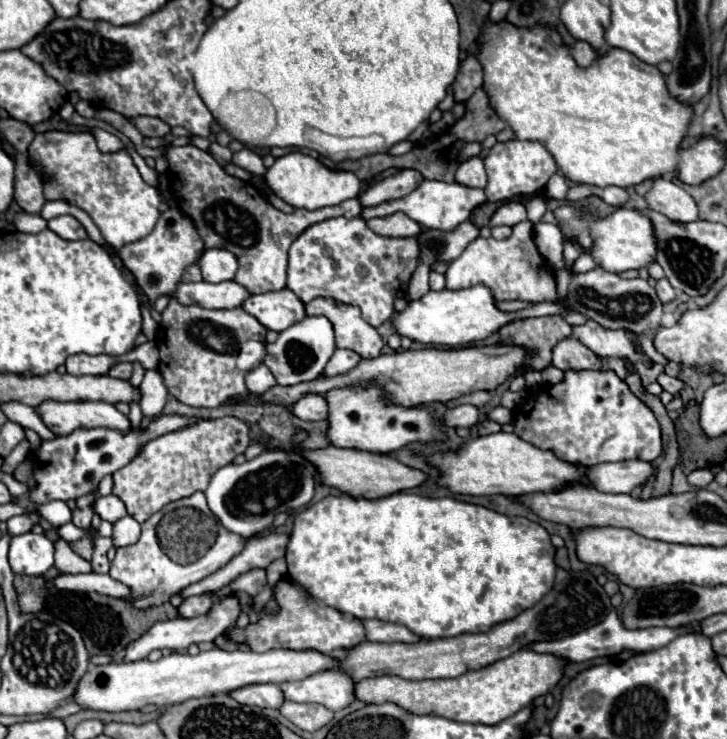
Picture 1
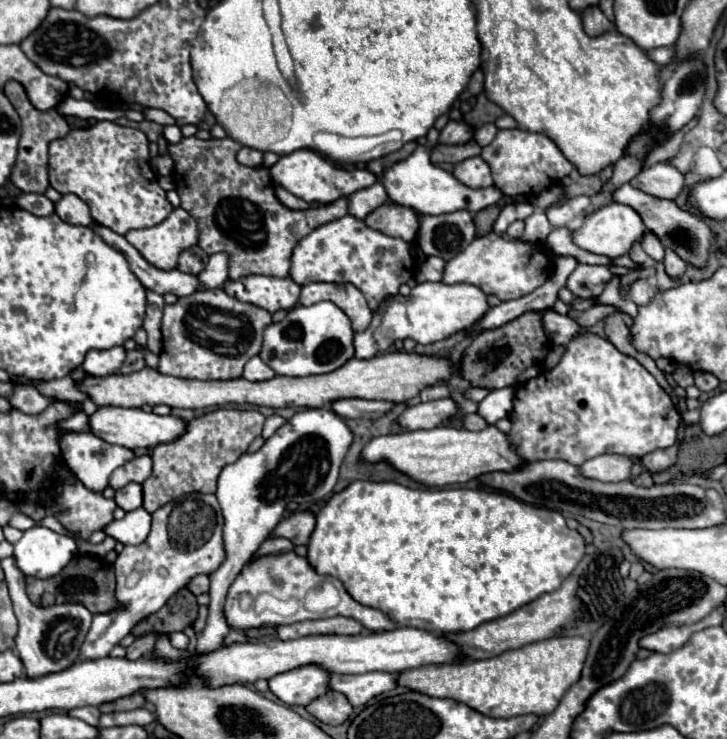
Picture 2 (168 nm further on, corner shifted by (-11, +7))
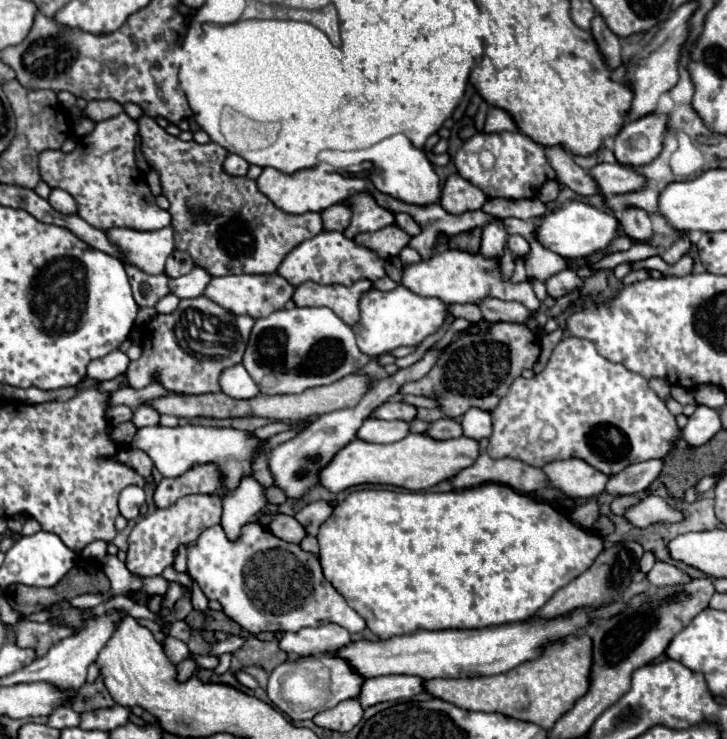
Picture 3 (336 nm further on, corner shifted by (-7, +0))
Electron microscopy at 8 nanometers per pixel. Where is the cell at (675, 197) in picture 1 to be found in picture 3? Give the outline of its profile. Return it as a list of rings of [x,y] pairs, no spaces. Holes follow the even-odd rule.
[[[597,164],[589,174],[597,180],[599,190],[607,196],[635,192],[635,188],[643,188],[643,176],[629,166],[623,164]]]

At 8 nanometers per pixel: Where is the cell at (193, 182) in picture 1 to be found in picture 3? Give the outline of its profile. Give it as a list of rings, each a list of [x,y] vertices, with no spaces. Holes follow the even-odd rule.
[[[141,116],[137,124],[141,150],[159,172],[163,194],[171,202],[169,214],[175,228],[175,248],[187,252],[211,276],[273,274],[297,244],[323,232],[319,212],[287,214],[259,192],[255,180],[227,174],[223,160],[229,152],[223,146],[215,142],[183,142],[169,136],[149,116]]]

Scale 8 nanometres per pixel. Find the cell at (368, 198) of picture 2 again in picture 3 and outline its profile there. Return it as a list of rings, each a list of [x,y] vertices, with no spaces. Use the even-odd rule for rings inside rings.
[[[335,204],[335,206],[327,208],[327,210],[323,210],[321,216],[323,216],[325,230],[343,232],[347,228],[347,224],[351,222],[351,210],[347,206],[343,206],[343,204]]]

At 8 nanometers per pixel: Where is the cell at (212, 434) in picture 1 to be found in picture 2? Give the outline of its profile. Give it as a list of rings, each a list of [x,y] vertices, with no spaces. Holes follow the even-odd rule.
[[[217,409],[189,421],[187,433],[179,441],[151,449],[153,473],[143,483],[143,507],[153,513],[187,493],[215,493],[217,477],[225,467],[225,461],[227,465],[235,463],[247,451],[249,443],[261,435],[263,423],[265,417],[259,411],[241,409]]]

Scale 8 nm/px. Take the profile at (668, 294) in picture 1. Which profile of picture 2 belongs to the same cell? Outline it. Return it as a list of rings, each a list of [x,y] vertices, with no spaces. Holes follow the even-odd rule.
[[[667,249],[665,251],[665,259],[663,259],[663,263],[665,263],[665,271],[671,275],[671,277],[675,277],[675,279],[679,279],[683,273],[685,273],[685,261],[673,251],[673,249]]]

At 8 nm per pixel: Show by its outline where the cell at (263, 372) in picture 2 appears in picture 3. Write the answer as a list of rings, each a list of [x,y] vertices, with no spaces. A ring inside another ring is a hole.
[[[235,364],[221,374],[221,390],[231,398],[253,398],[259,394],[259,386],[251,380],[243,364]]]

